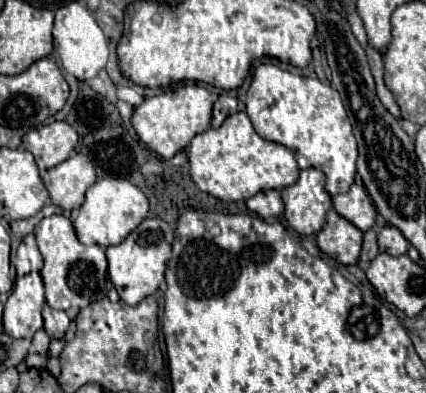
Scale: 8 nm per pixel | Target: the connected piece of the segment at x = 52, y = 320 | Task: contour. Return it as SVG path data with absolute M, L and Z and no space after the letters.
M49 305L43 307L43 321L45 321L45 331L51 339L59 339L65 335L69 327L69 317L65 311L53 311Z

